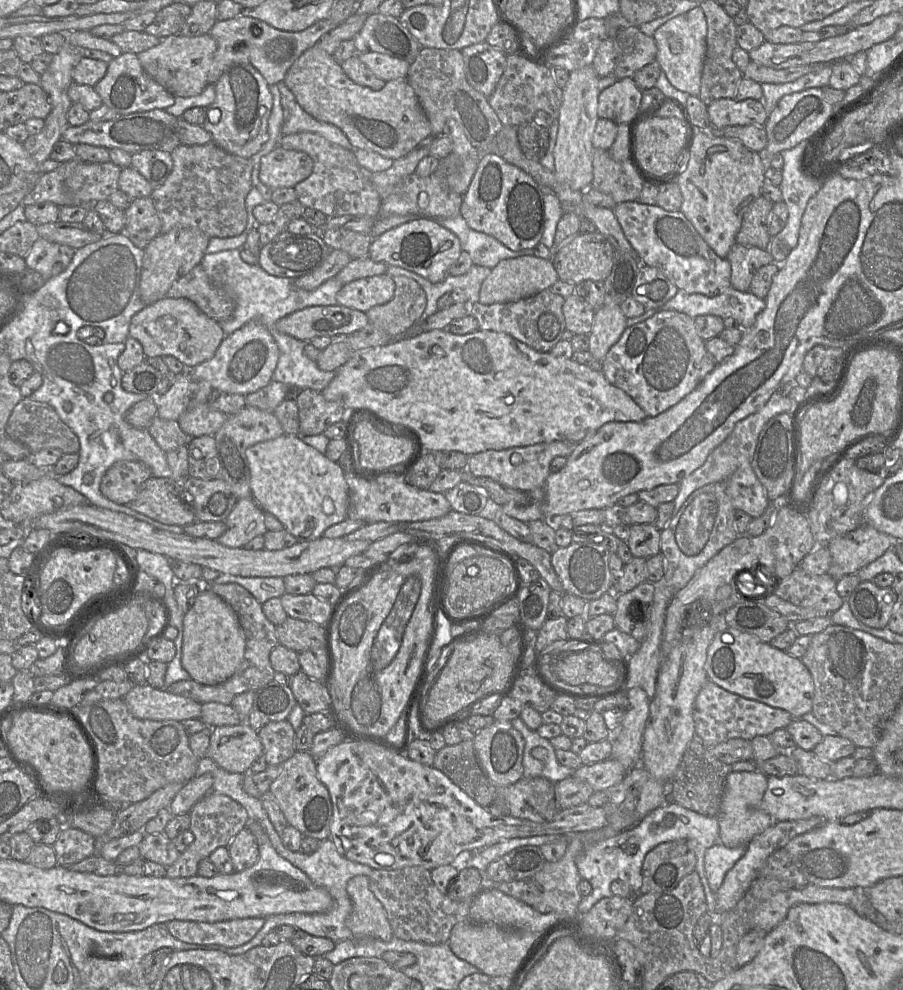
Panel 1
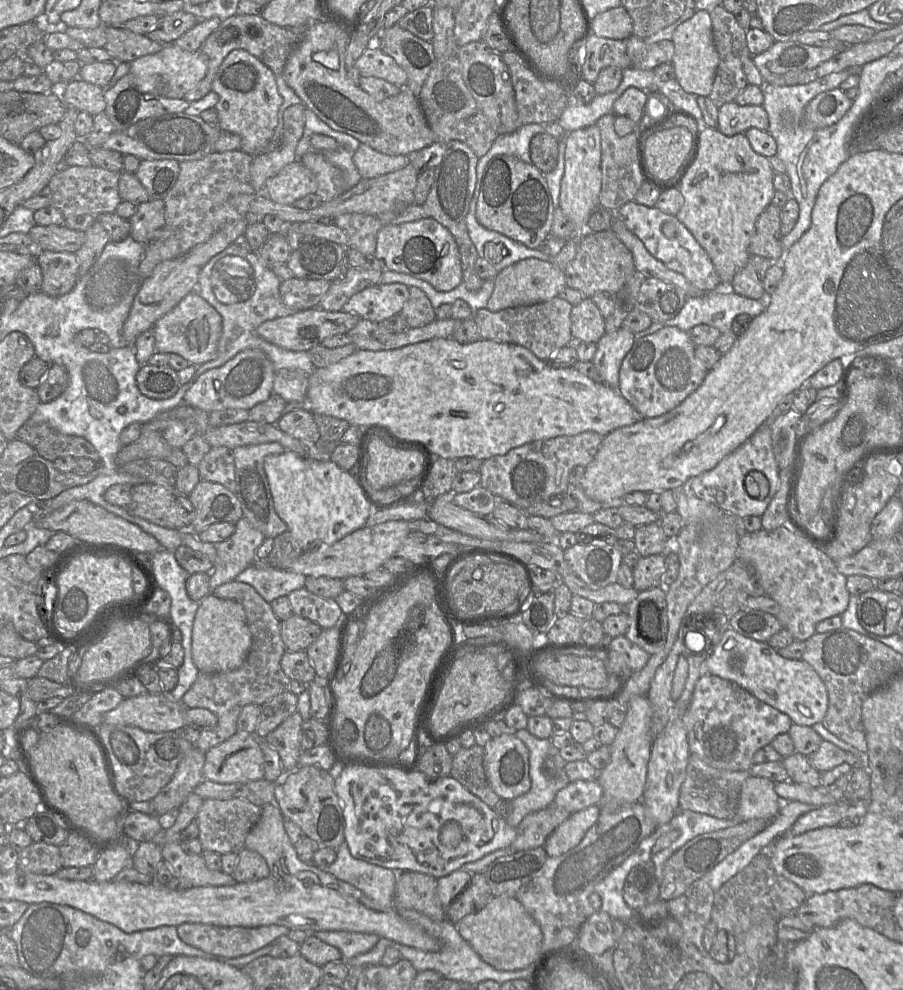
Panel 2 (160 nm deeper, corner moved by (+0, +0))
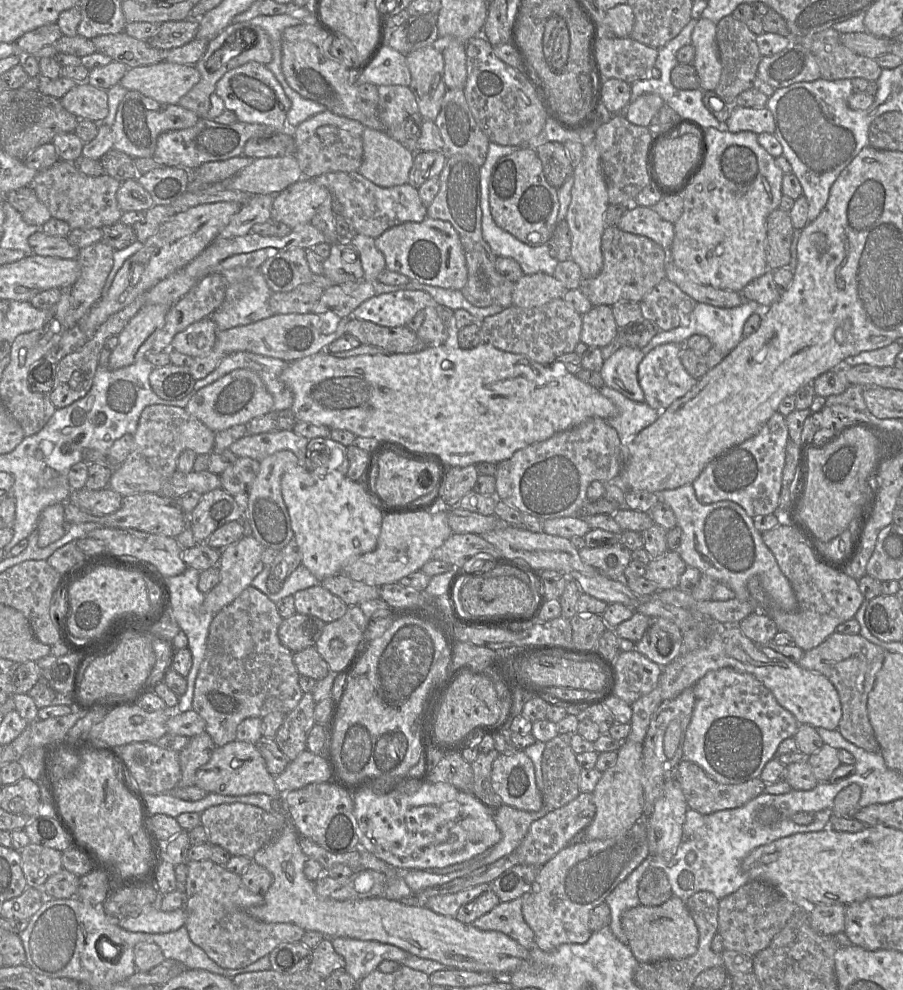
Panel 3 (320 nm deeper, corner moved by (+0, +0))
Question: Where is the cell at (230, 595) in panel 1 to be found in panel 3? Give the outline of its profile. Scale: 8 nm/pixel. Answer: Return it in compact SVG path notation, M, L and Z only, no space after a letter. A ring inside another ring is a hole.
M251 585L214 615L209 628L206 653L195 682L192 708L205 720L205 731L216 747L235 741L237 727L244 719L263 718L271 712L288 714L300 702L304 692L298 683L300 674L293 662L293 653L281 644L278 637L282 620L276 604Z

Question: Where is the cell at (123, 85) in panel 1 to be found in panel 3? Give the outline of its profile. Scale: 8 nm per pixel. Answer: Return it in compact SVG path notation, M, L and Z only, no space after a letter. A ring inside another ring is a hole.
M129 90L120 101L113 125L113 148L133 159L152 158L160 134L171 130L181 130L194 126L199 117L179 104L163 104L146 97L138 91Z

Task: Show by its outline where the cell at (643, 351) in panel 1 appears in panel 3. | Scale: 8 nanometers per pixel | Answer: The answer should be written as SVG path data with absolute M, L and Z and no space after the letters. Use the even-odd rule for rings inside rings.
M665 343L647 353L638 366L638 381L644 393L644 402L662 412L675 400L685 396L697 383L683 367L680 352L684 345Z

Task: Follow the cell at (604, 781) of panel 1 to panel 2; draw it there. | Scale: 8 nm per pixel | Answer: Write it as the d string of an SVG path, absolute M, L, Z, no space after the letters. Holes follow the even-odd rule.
M597 779L577 780L557 793L554 804L575 813L591 805L599 805L602 796L603 789Z

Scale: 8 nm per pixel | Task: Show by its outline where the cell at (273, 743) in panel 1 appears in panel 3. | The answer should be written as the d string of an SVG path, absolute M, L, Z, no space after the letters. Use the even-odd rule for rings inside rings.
M311 692L304 693L298 705L286 714L274 737L277 745L290 761L307 749L308 732L316 723L315 706L316 702Z

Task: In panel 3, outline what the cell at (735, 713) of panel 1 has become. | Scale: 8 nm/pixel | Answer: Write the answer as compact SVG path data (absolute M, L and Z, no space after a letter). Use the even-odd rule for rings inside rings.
M726 667L706 673L694 686L695 705L691 720L687 727L684 743L683 743L683 760L688 760L699 765L705 773L715 781L721 784L740 784L755 778L760 778L761 772L767 762L776 758L778 755L778 747L780 743L787 739L793 738L796 734L799 723L796 718L785 708L783 708L776 700L774 695L759 680L751 674L737 671Z

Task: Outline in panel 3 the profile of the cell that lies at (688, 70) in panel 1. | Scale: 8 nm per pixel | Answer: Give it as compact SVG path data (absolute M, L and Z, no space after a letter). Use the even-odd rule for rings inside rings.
M700 17L693 29L691 45L695 50L692 66L700 79L700 89L714 91L722 72L719 49L716 41L716 25Z

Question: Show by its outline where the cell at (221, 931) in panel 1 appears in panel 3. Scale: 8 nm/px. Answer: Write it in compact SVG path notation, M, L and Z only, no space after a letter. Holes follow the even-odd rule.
M211 860L189 861L185 894L185 927L191 941L210 959L227 969L244 968L269 955L281 943L300 942L305 930L292 923L266 923L247 914L246 909L262 905L264 897L249 891L241 876Z

